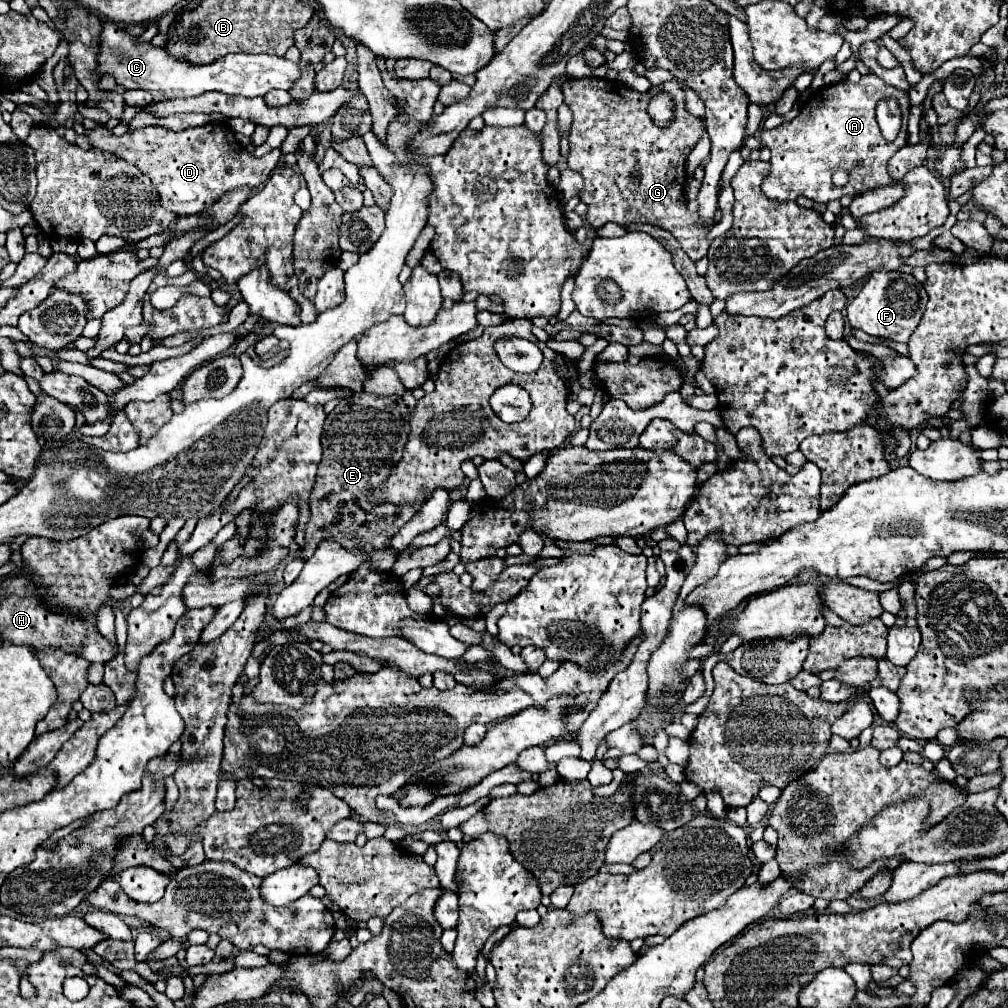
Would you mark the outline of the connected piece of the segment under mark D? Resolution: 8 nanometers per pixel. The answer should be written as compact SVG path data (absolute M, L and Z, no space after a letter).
M217 123L183 129L179 133L151 125L133 133L125 133L123 137L113 137L111 131L99 127L87 135L93 147L127 159L127 163L143 171L143 175L147 175L157 187L161 207L177 215L197 215L199 211L207 209L219 195L235 187L259 187L269 179L281 157L281 149L273 149L263 157L255 157L251 151L237 143L231 129Z

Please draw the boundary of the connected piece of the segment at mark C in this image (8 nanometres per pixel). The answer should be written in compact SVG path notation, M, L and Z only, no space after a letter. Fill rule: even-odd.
M103 23L99 69L101 75L111 73L117 79L117 83L123 85L125 89L161 91L167 97L195 97L205 91L221 91L227 95L243 95L243 97L263 97L271 89L291 89L293 83L301 77L299 63L291 63L275 55L235 53L235 55L225 55L223 59L211 65L193 67L191 63L167 55L165 49L153 49L149 43L137 43L137 41L133 43L133 41L135 37L125 33L121 27L113 23Z

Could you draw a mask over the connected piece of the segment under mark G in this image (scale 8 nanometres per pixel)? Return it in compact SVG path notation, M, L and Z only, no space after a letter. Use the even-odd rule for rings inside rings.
M585 77L585 79L567 79L561 87L565 95L565 103L569 105L573 113L573 129L571 129L571 141L569 141L569 155L567 165L581 173L583 177L583 189L579 193L581 201L589 205L587 211L587 223L597 231L605 223L619 223L619 225L631 225L631 223L651 223L659 229L669 231L679 243L681 249L693 259L701 259L709 243L705 241L705 235L709 227L697 225L697 215L689 213L683 199L683 187L685 187L685 161L695 143L701 137L701 131L705 127L703 119L693 117L685 109L685 95L683 89L677 83L663 83L657 87L651 87L649 93L639 93L619 81L609 79L597 79L597 77ZM657 93L669 93L673 97L673 119L667 127L657 127L653 119L647 113L649 101Z

